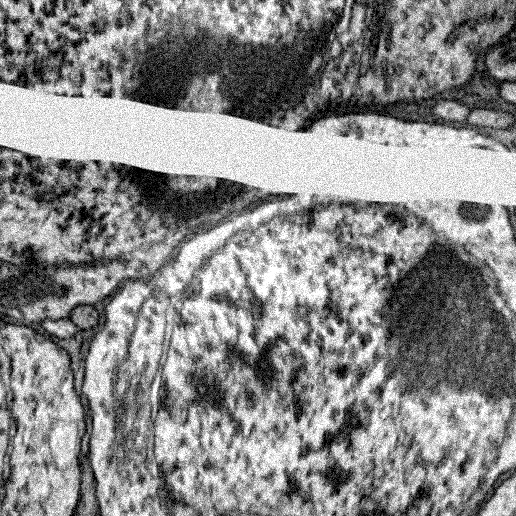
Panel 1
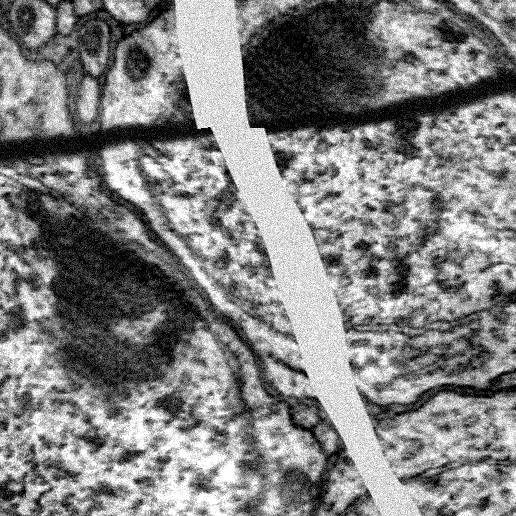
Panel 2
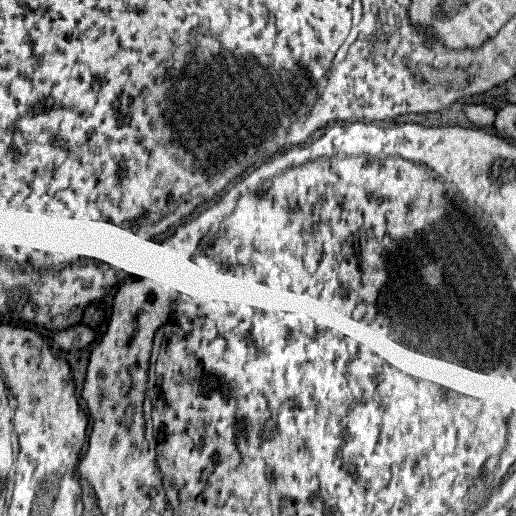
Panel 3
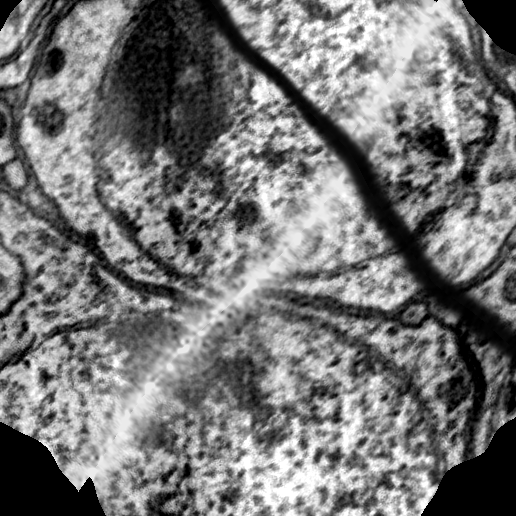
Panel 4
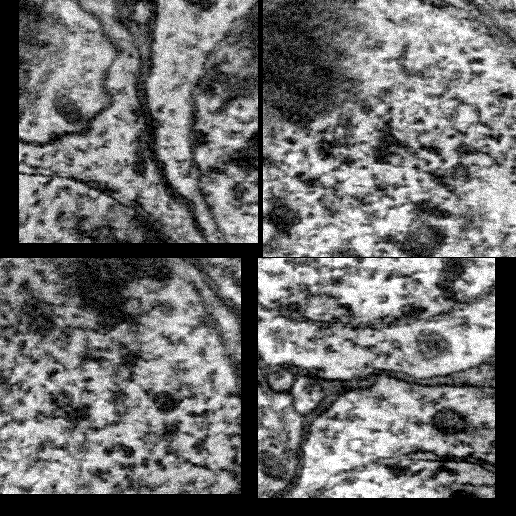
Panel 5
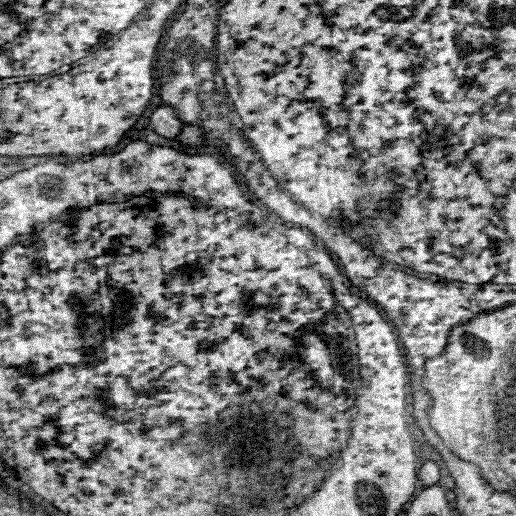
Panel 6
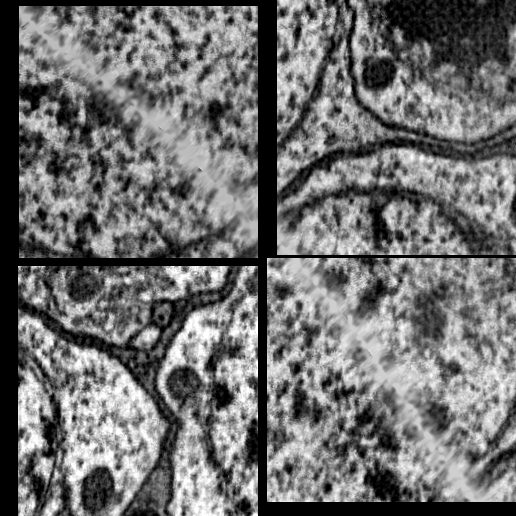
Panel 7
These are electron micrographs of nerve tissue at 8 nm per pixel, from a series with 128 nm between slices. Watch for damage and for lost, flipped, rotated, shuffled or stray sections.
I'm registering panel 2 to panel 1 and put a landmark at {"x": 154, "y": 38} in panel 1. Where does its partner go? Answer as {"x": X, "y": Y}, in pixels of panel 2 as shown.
{"x": 60, "y": 389}

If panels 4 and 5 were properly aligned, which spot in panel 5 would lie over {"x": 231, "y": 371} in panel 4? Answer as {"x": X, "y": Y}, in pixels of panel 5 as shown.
{"x": 130, "y": 311}

